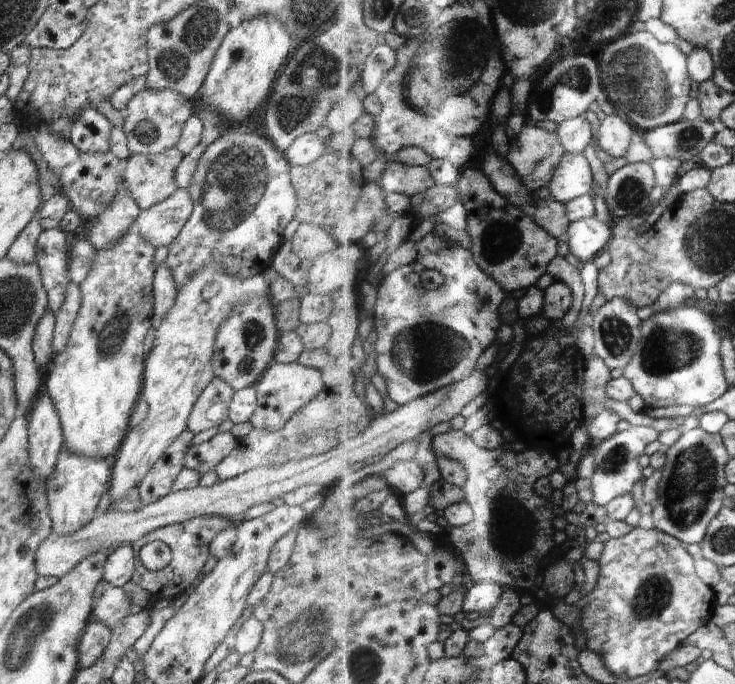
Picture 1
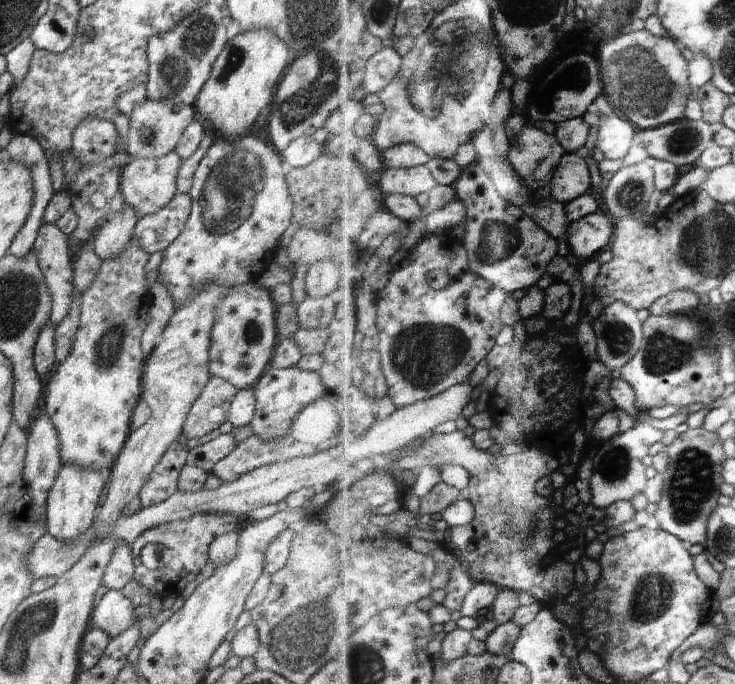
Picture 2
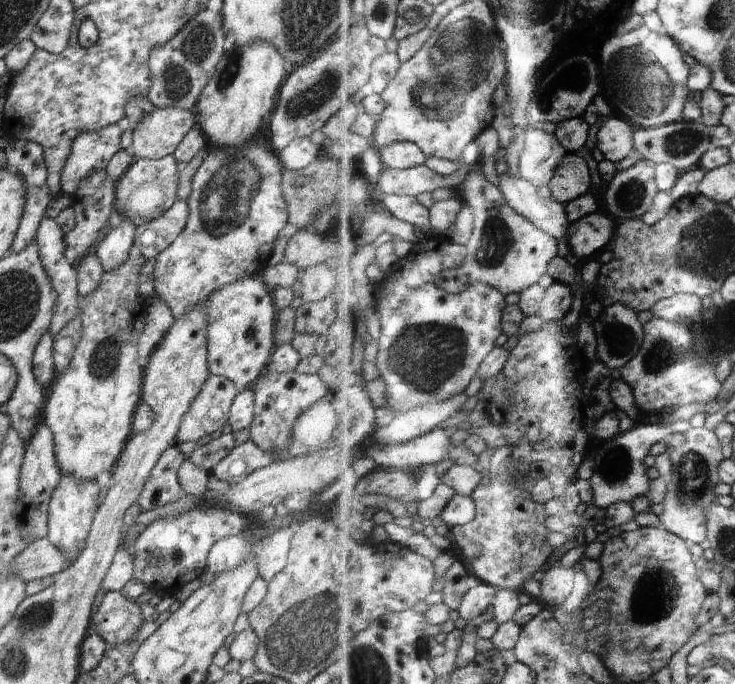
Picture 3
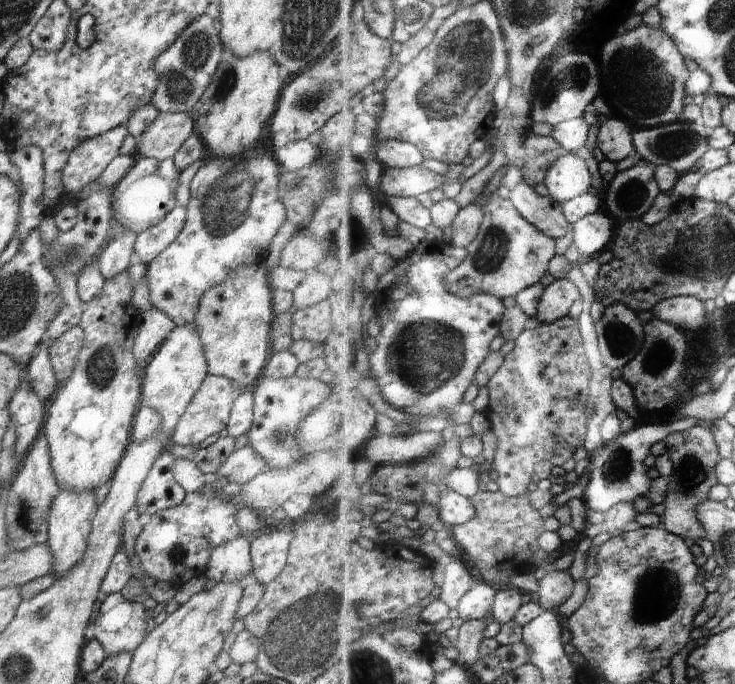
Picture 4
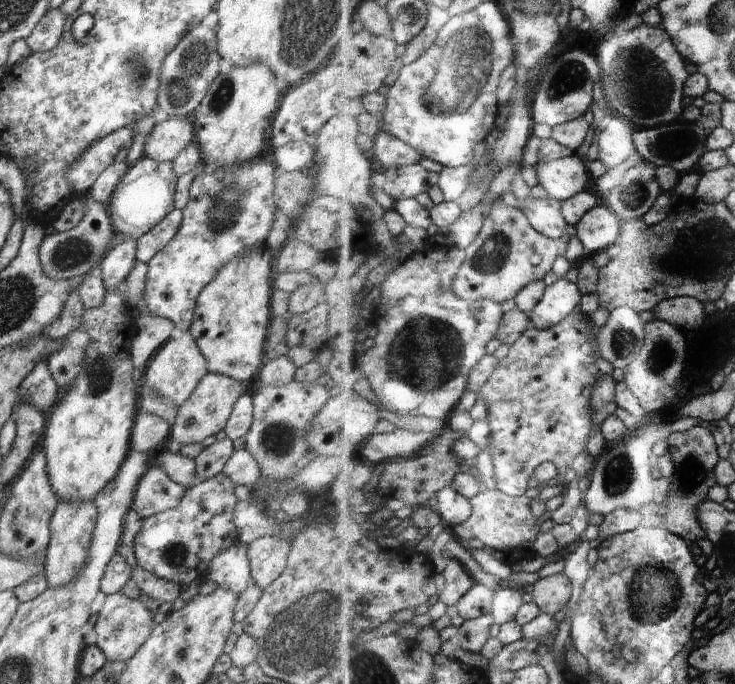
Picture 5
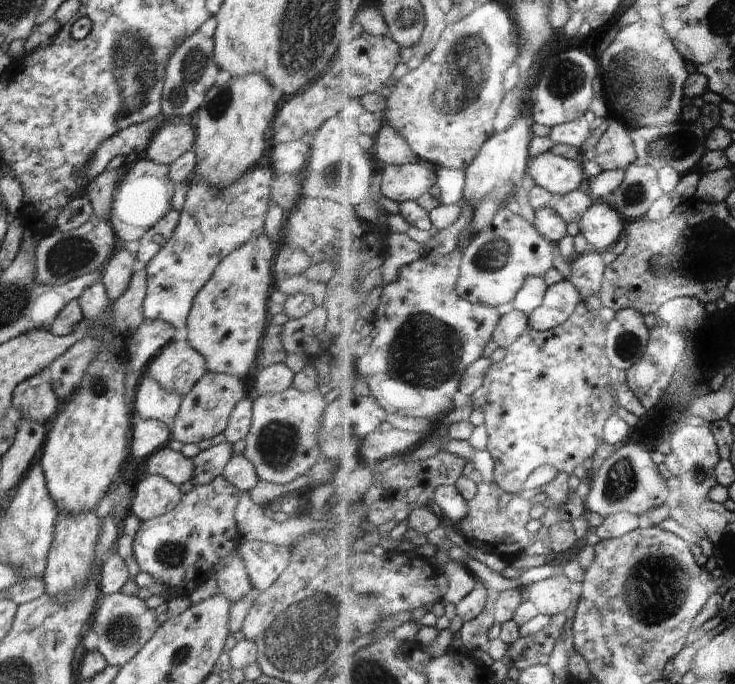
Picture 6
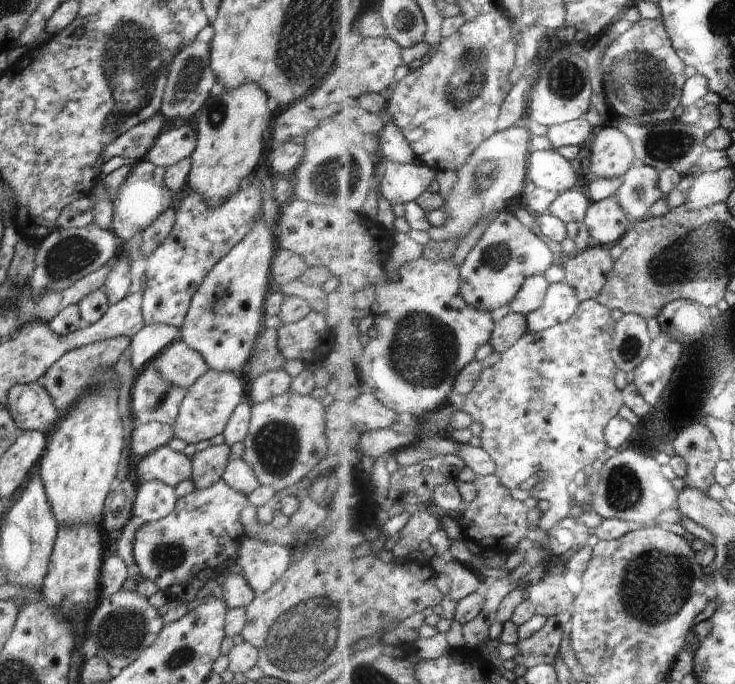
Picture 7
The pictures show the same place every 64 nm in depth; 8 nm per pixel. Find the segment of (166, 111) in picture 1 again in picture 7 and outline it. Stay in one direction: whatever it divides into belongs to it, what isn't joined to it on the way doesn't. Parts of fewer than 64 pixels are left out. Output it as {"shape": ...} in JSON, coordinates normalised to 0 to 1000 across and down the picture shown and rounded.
{"shape":[[[259,183],[234,187],[212,200],[199,232],[208,241],[227,247],[256,231],[267,216],[267,206],[268,193]]]}

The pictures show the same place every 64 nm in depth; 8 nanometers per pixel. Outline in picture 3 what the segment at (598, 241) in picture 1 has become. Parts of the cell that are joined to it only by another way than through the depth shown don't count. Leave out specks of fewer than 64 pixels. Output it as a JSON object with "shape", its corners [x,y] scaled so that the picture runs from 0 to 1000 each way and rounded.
{"shape":[[[808,311],[778,327],[778,348],[776,349],[778,368],[789,379],[804,380],[814,373],[814,368],[824,367],[838,339],[833,319],[834,316]]]}

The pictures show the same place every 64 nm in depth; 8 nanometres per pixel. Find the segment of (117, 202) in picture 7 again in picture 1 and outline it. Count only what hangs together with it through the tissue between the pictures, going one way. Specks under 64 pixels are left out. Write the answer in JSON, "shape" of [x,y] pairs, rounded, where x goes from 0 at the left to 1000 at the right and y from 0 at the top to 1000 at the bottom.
{"shape":[[[239,215],[214,227],[180,227],[174,231],[163,268],[176,279],[192,308],[201,307],[241,279],[237,256],[248,232],[249,225]]]}

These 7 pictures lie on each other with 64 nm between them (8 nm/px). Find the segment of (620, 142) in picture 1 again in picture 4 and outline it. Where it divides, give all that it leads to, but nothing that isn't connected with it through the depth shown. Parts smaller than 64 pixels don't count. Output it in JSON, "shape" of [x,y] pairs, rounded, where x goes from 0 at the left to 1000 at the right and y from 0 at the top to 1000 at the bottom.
{"shape":[[[835,173],[816,190],[816,216],[822,219],[824,231],[841,238],[860,228],[863,222],[863,193],[852,181],[852,175]]]}

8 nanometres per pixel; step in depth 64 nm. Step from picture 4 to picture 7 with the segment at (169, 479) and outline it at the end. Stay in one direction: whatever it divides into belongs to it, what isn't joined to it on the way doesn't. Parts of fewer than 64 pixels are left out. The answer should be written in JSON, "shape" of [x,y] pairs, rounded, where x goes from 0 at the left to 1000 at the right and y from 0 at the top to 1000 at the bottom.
{"shape":[[[218,703],[193,706],[186,712],[180,751],[196,765],[218,760],[239,743],[242,731],[235,712]]]}

